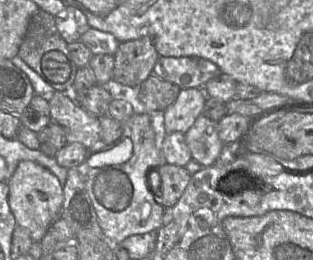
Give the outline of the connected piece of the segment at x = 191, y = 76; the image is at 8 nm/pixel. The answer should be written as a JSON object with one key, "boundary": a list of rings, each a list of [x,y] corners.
{"boundary":[[[159,56],[152,72],[180,89],[203,88],[209,80],[221,73],[214,62],[198,56]]]}

